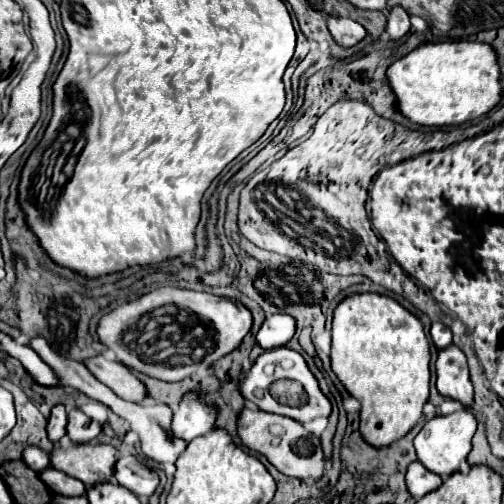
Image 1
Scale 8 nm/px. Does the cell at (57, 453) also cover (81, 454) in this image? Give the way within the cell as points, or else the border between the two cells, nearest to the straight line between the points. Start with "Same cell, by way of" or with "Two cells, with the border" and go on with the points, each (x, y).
Same cell, by way of (69, 456)

